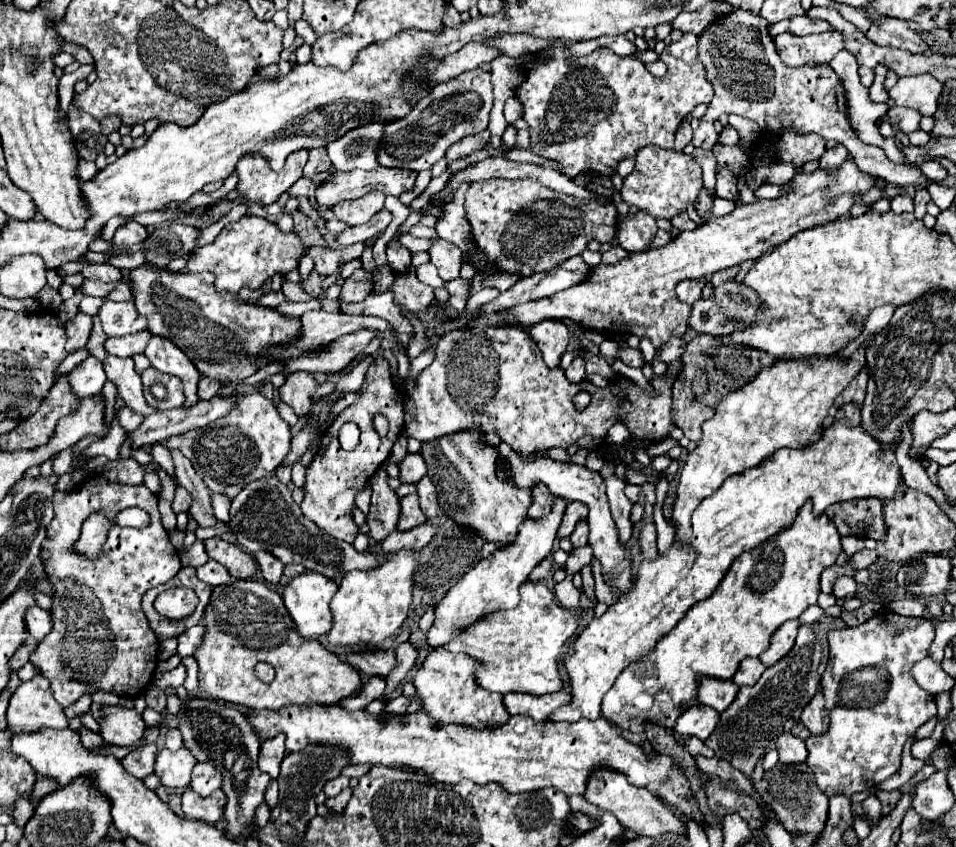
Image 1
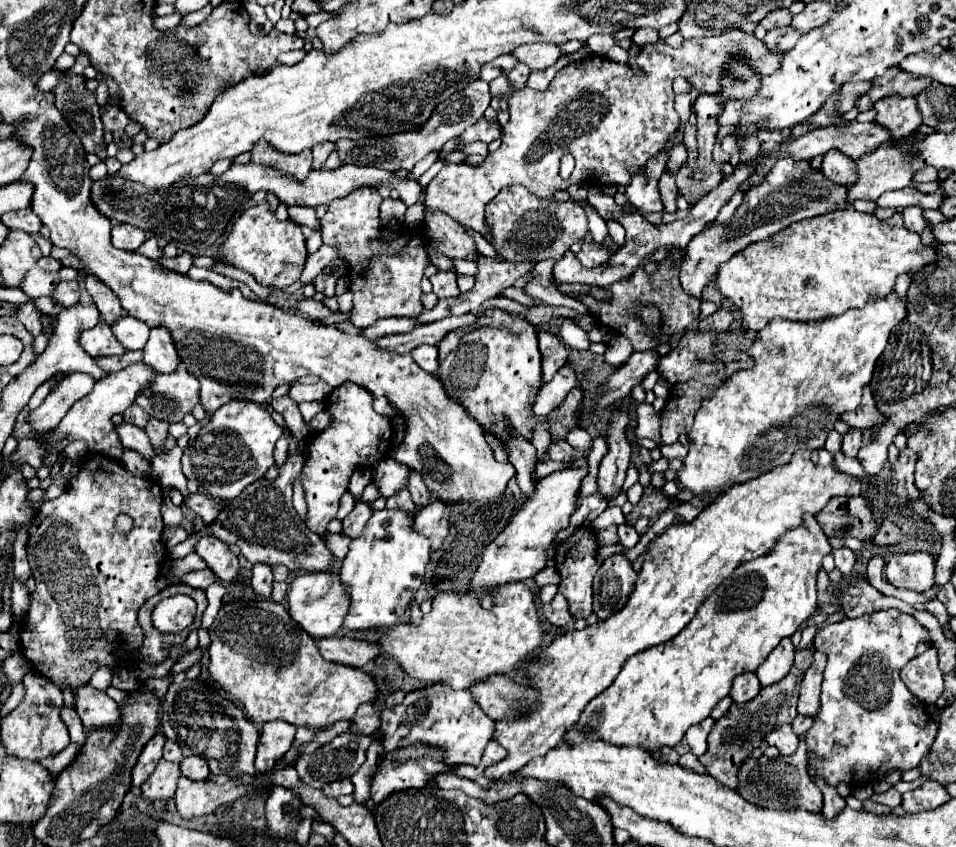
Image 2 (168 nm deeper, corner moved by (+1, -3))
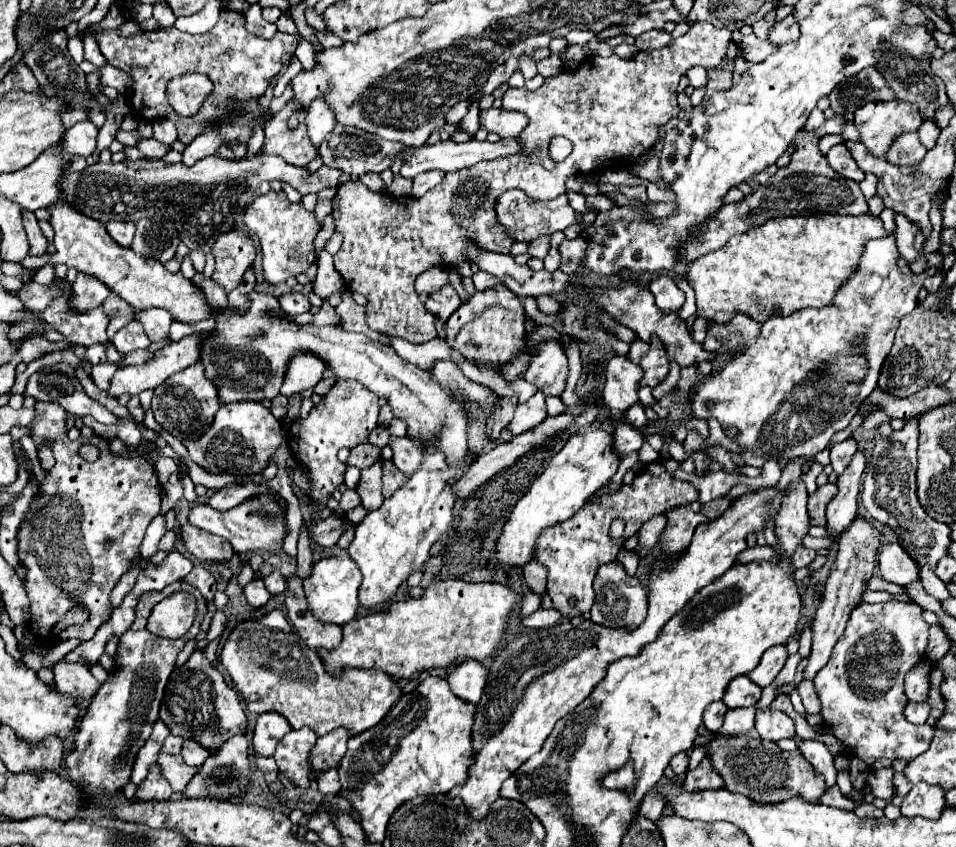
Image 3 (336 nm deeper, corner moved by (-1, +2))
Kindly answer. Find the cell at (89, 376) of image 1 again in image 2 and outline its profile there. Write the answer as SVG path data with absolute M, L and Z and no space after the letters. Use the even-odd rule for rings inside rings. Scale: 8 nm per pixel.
M68 375L50 395L44 399L44 403L30 411L26 421L36 433L48 433L58 427L66 411L84 395L88 395L94 387L94 379L90 375Z

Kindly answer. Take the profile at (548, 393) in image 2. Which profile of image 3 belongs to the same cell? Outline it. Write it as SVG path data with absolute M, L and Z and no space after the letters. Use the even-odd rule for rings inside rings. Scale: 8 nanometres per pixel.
M538 390L528 402L516 406L514 418L510 422L510 430L512 430L512 434L522 434L522 432L538 426L546 416L548 416L546 396L542 390Z

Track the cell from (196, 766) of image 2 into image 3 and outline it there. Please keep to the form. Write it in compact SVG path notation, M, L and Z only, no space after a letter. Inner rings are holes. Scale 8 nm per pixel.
M186 740L184 746L182 746L182 758L184 758L184 762L186 762L188 766L200 768L200 766L206 762L208 756L210 756L210 752L208 752L206 748L202 748L198 742Z

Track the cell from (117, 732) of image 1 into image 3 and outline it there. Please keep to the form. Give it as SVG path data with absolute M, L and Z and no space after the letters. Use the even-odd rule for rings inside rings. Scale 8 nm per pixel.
M60 660L52 666L52 672L56 678L56 690L76 696L78 702L90 702L100 688L100 682L92 676L90 668L82 664L68 664Z

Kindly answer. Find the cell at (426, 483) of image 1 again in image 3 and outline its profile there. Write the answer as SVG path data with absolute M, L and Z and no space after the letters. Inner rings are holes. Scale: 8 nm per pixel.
M390 436L390 446L394 450L392 462L396 464L396 468L406 476L412 476L420 468L422 448L410 438L394 438L394 436Z

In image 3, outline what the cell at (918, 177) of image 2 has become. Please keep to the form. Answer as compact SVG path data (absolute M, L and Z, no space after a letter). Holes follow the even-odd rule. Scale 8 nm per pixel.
M904 134L898 136L898 140L892 144L892 148L888 150L888 162L898 164L898 166L916 166L924 160L926 156L926 146L920 144L918 134Z

